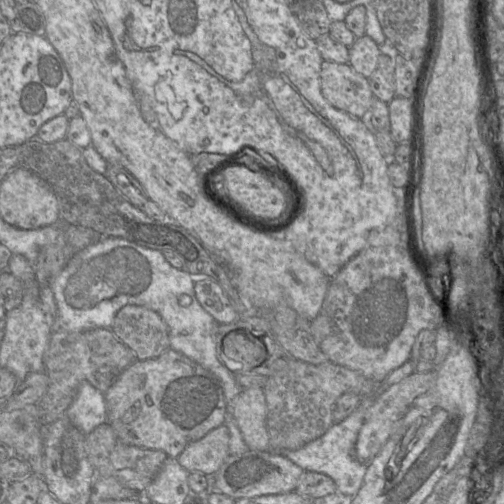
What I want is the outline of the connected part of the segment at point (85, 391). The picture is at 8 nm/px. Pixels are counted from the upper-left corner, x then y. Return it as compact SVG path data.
M83 381L65 414L76 428L87 435L107 423L105 395L88 381Z

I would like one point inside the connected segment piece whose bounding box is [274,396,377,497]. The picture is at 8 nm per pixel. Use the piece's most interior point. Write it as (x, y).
(332, 454)

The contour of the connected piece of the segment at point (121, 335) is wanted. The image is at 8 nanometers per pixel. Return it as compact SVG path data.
M126 305L116 314L111 330L115 336L127 345L138 360L158 357L169 347L169 330L160 315L144 306Z

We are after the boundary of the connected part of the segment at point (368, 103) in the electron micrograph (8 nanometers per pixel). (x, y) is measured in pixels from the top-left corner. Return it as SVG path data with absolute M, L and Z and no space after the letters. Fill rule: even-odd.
M323 61L321 92L329 104L361 119L371 108L374 95L368 78L356 73L349 64Z

